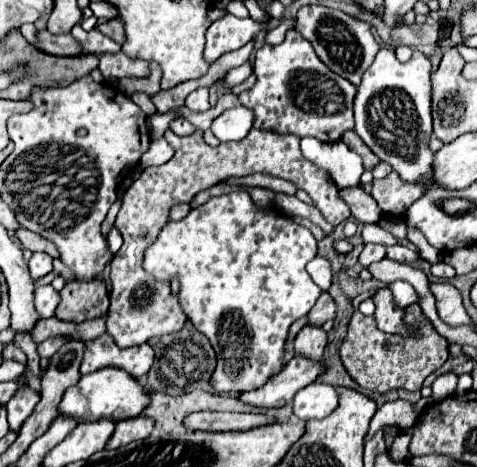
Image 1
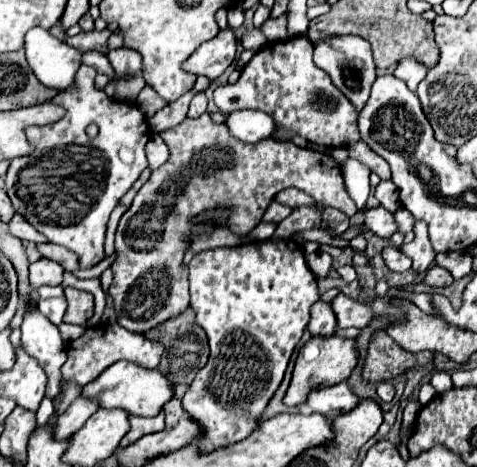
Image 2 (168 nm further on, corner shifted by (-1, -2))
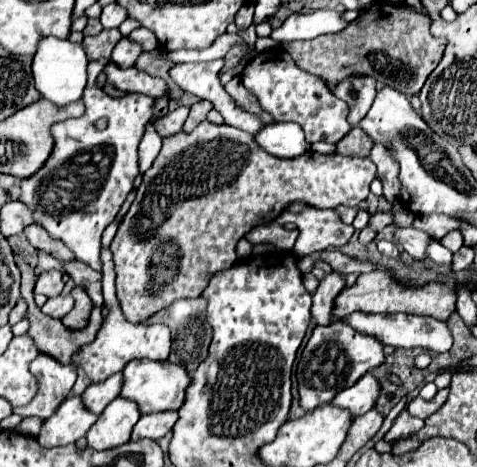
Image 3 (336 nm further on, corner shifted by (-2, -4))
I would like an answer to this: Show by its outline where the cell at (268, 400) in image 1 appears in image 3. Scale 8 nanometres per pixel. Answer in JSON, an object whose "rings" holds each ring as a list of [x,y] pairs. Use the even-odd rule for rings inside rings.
{"rings":[[[334,321],[332,325],[326,327],[318,325],[302,351],[296,369],[300,407],[306,411],[314,411],[316,407],[330,403],[342,389],[354,385],[362,375],[366,375],[382,361],[384,361],[382,343],[378,343],[374,337],[352,329],[344,321]]]}

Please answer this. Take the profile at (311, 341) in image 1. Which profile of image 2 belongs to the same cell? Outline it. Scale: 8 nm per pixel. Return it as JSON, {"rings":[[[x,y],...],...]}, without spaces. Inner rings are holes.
{"rings":[[[319,299],[311,307],[311,321],[309,321],[307,329],[311,331],[311,335],[333,335],[335,333],[337,319],[333,315],[331,303],[325,303]]]}

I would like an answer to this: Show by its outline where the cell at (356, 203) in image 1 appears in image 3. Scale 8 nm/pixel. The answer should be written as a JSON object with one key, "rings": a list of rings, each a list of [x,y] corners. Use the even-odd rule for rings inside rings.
{"rings":[[[396,227],[394,231],[394,241],[404,247],[408,255],[414,259],[424,259],[426,257],[426,245],[430,241],[430,235],[414,229],[414,227]]]}

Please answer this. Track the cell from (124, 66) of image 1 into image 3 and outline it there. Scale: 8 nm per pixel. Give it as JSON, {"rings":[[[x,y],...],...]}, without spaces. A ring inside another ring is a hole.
{"rings":[[[122,37],[118,41],[118,45],[114,47],[114,51],[112,51],[112,61],[118,67],[126,69],[126,67],[132,67],[136,63],[136,59],[138,59],[140,53],[142,53],[140,45],[134,45],[132,41],[126,41],[126,37]]]}

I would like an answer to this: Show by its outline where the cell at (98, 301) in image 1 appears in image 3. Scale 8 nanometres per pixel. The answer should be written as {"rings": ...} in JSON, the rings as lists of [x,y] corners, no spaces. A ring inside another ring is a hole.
{"rings":[[[74,287],[70,295],[74,297],[76,305],[74,305],[74,309],[62,319],[62,323],[66,323],[66,327],[70,327],[70,329],[82,329],[82,327],[86,327],[88,317],[90,317],[90,311],[92,311],[94,305],[92,305],[88,293],[86,293],[82,287]]]}

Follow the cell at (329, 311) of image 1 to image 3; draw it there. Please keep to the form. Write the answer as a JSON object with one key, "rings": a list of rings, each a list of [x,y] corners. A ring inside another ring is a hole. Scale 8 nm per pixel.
{"rings":[[[350,313],[344,317],[348,325],[354,329],[376,337],[382,345],[392,345],[392,347],[426,347],[432,351],[448,351],[452,347],[452,335],[446,327],[444,321],[432,319],[432,317],[418,317],[418,315],[406,315],[406,313],[396,313],[396,315],[380,315],[380,313]]]}

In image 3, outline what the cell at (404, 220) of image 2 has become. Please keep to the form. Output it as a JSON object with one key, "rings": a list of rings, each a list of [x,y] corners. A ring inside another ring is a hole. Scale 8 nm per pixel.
{"rings":[[[432,239],[428,245],[427,254],[428,258],[437,265],[451,264],[453,260],[453,253],[436,239]]]}

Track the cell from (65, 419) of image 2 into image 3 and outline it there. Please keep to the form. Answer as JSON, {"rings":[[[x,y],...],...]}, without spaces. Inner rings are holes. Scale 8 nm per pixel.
{"rings":[[[116,373],[116,375],[110,375],[106,381],[92,383],[82,393],[82,401],[88,411],[92,411],[94,415],[100,415],[104,407],[120,395],[120,389],[122,389],[122,373]]]}

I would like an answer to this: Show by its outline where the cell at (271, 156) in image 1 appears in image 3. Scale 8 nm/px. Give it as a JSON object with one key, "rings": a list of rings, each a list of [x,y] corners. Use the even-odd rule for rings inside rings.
{"rings":[[[202,121],[192,133],[186,133],[186,131],[180,131],[180,133],[174,133],[170,137],[164,137],[162,139],[162,149],[160,149],[160,155],[156,157],[156,161],[152,163],[152,167],[144,173],[144,179],[142,179],[142,185],[138,189],[138,195],[136,195],[136,201],[132,203],[132,207],[128,209],[128,213],[124,215],[118,231],[116,231],[116,237],[110,245],[112,249],[112,257],[114,257],[114,265],[116,265],[116,295],[118,295],[118,301],[120,301],[120,307],[122,307],[122,313],[124,317],[130,321],[130,323],[144,323],[148,317],[152,317],[154,313],[158,313],[160,309],[166,309],[168,305],[172,305],[176,299],[188,299],[188,297],[200,297],[202,289],[206,287],[206,281],[210,277],[210,273],[218,271],[218,269],[226,269],[230,265],[234,265],[238,261],[236,257],[236,243],[256,225],[262,225],[262,223],[270,223],[274,221],[274,217],[278,217],[278,213],[282,213],[286,209],[288,203],[292,201],[304,201],[312,207],[318,207],[318,209],[326,209],[326,207],[336,207],[336,205],[346,205],[346,207],[356,207],[360,201],[364,201],[370,193],[370,183],[372,179],[376,177],[376,169],[374,169],[374,163],[368,159],[368,157],[344,157],[344,155],[338,155],[338,153],[332,153],[332,155],[322,155],[322,153],[314,153],[314,151],[308,151],[300,157],[294,157],[294,159],[280,159],[280,157],[274,157],[270,153],[266,153],[264,149],[258,149],[258,145],[254,145],[254,139],[250,133],[242,131],[242,129],[236,129],[236,127],[230,127],[230,125],[214,125],[210,121]]]}

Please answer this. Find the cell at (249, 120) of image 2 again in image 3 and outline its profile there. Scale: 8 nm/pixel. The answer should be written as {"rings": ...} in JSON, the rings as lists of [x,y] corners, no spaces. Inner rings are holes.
{"rings":[[[268,123],[254,133],[254,141],[274,157],[292,159],[310,149],[298,123]]]}

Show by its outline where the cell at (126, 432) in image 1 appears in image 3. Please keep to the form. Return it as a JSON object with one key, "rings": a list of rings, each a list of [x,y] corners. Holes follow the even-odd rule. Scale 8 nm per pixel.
{"rings":[[[160,411],[160,413],[150,413],[150,415],[140,415],[140,421],[134,425],[134,431],[132,431],[132,441],[138,441],[142,437],[160,439],[174,427],[176,419],[178,419],[176,411]]]}

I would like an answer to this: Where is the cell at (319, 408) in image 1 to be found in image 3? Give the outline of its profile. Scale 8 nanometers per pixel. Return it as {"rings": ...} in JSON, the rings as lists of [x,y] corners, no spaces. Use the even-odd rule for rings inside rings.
{"rings":[[[366,373],[350,389],[342,389],[342,393],[338,393],[330,403],[342,409],[348,409],[354,417],[358,417],[374,407],[378,399],[378,391],[380,391],[378,381],[370,373]]]}

